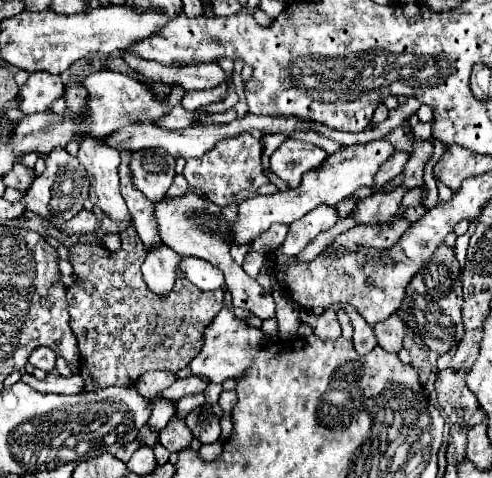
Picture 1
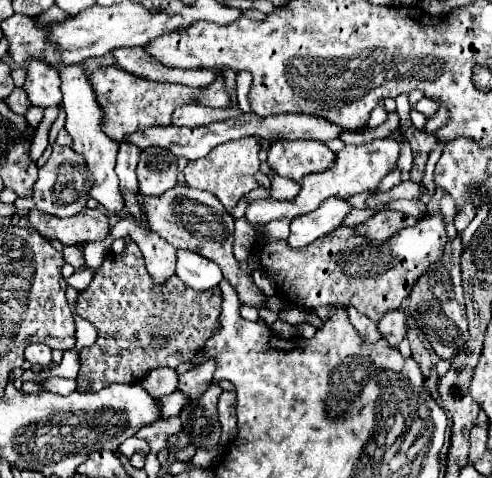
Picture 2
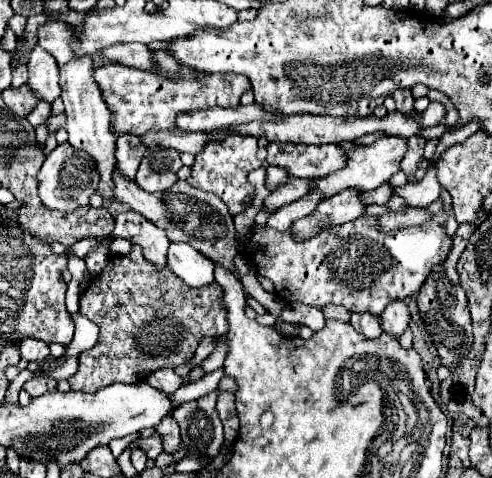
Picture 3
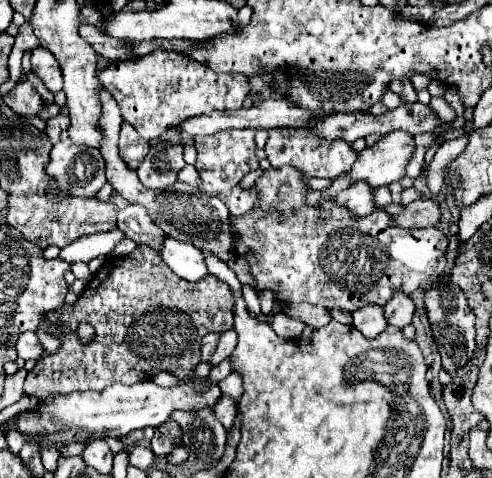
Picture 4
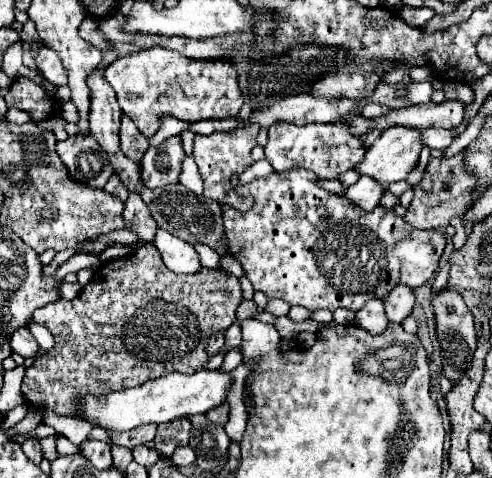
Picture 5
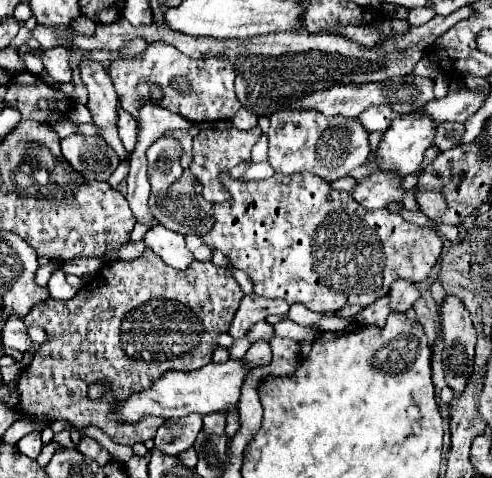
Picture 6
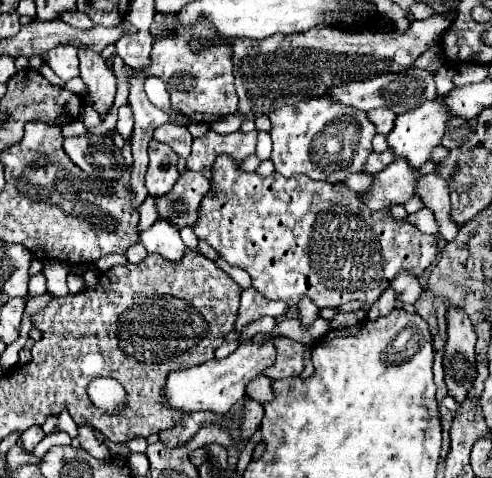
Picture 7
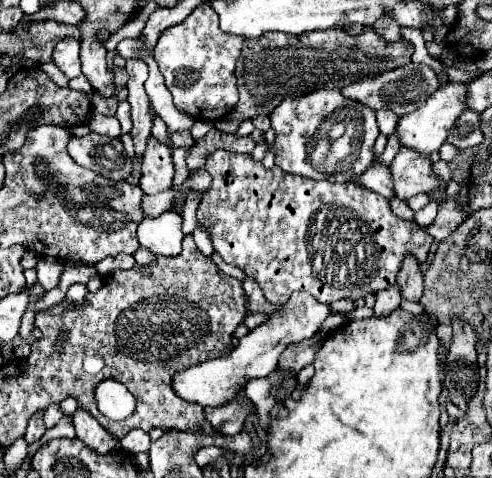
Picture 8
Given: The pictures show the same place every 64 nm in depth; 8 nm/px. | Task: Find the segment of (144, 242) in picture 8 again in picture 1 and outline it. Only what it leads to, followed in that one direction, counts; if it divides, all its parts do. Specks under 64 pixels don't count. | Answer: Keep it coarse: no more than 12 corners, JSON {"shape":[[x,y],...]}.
{"shape":[[184,256],[184,278],[200,290],[224,286],[220,268],[206,260]]}

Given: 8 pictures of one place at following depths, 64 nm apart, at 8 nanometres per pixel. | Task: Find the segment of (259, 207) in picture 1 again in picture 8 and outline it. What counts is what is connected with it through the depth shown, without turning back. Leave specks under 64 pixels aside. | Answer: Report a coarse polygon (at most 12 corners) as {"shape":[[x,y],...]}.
{"shape":[[444,82],[398,122],[400,142],[430,156],[464,112],[468,82]]}

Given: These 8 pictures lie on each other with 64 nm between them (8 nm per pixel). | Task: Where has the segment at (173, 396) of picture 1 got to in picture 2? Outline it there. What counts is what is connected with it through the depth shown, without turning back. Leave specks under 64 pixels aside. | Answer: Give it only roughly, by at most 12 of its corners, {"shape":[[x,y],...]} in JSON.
{"shape":[[206,360],[180,376],[178,390],[192,400],[212,382],[216,360]]}

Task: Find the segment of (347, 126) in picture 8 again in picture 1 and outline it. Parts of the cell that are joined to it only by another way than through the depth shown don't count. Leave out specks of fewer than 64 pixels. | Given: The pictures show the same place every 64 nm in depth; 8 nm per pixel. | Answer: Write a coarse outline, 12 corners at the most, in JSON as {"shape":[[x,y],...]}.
{"shape":[[286,138],[270,156],[270,172],[290,188],[328,154]]}

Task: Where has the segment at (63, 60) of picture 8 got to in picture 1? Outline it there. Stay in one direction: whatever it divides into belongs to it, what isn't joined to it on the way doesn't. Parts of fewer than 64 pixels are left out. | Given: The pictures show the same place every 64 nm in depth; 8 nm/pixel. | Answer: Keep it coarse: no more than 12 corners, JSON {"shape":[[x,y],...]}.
{"shape":[[30,72],[20,88],[24,114],[44,112],[64,96],[62,76]]}

